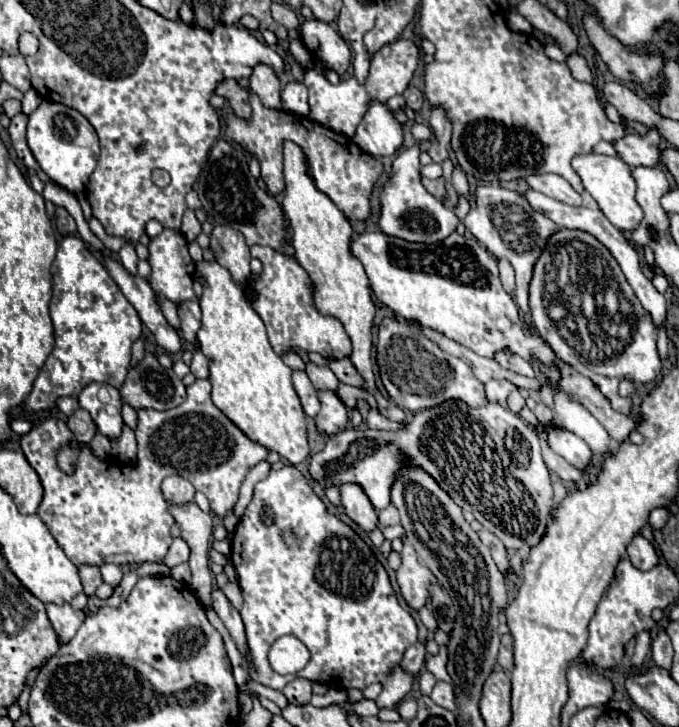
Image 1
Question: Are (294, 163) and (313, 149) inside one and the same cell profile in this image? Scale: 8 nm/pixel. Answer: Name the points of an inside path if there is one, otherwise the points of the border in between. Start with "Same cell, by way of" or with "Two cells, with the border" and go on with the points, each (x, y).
Two cells, with the border (285, 189), (283, 145), (287, 141), (293, 142), (301, 148), (301, 151), (304, 153), (308, 176), (310, 176), (314, 183)

